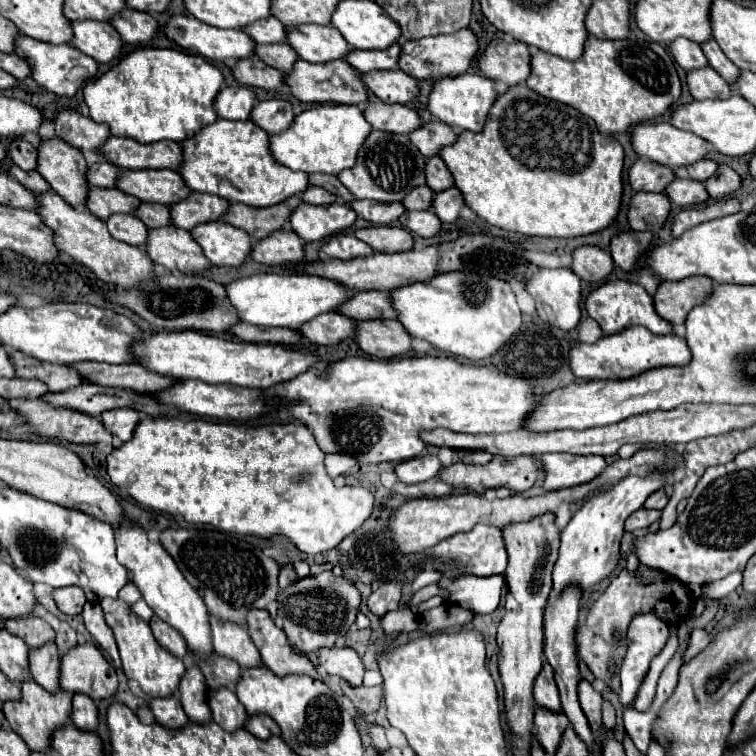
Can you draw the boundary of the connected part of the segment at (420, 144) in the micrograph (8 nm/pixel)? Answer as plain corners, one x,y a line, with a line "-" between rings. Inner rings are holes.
433,120
429,124
423,124
419,130
409,134
411,142
421,150
423,156
439,156
441,148
455,144
457,134
449,128
449,124
441,124
439,120

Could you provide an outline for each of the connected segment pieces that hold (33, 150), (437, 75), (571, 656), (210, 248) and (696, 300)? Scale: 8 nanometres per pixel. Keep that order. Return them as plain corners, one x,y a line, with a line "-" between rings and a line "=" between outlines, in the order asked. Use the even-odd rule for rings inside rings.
13,140
11,148
9,148
9,158
19,168
31,172
37,168
37,146
33,146
27,140
=
471,28
443,34
443,36
431,36
431,38
419,38
419,40
407,40
401,44
401,60
399,68
417,78
417,80
441,80
441,76
459,76
467,74
473,66
473,60
479,54
479,38
=
567,588
561,596
555,598
553,606
545,608
545,656
549,660
549,664
555,670
555,680
561,692
561,706
563,712
567,714
573,730
577,732
577,736
581,736
581,740
585,740
585,744
591,748
593,754
599,754
597,742
595,742
595,734
589,728
589,722
585,720
585,714
581,712
579,706
579,696
577,696
577,676
579,676
579,658
577,658
577,642
575,642
575,630
577,630
577,612
579,612
579,600
581,600
581,592
577,588
=
225,222
199,224
191,234
215,266
239,268
253,250
253,238
245,230
=
691,276
683,280
669,280
655,292
655,310
671,324
683,324
693,306
703,304
713,294
713,280
707,276

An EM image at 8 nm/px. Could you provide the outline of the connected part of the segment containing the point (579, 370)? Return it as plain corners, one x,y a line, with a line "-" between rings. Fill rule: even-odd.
633,326
627,328
621,334
611,334
611,336
603,336
601,340
593,342
593,344
585,344
585,342
577,342
571,348
571,368
575,372
575,376
579,378
615,378
615,380
627,380
633,376
639,376
651,368
663,368
663,366
685,366
691,360
691,352
685,340
681,340
675,334
667,334
667,336
657,336
653,332
649,332
643,326

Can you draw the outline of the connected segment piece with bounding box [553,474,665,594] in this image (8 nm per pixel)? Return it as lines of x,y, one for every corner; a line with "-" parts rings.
649,474
647,478
629,476
623,478
619,484
615,484
611,490
597,492
591,496
571,518
571,522
561,532
561,548
559,558
553,568
553,590
561,594
567,586
577,586
583,594
589,592
589,588
597,586
601,580
605,580
615,566
619,564
619,546
621,538
625,534
625,520
629,514
637,512
649,494
659,490
665,484
665,476
661,474

